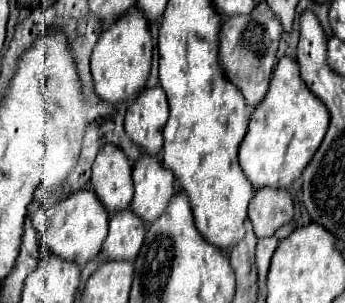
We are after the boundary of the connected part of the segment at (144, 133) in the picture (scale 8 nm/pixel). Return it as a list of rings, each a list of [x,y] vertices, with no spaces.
[[[161,87],[145,89],[127,109],[125,133],[147,155],[159,155],[163,147],[163,127],[169,119],[167,95]]]

